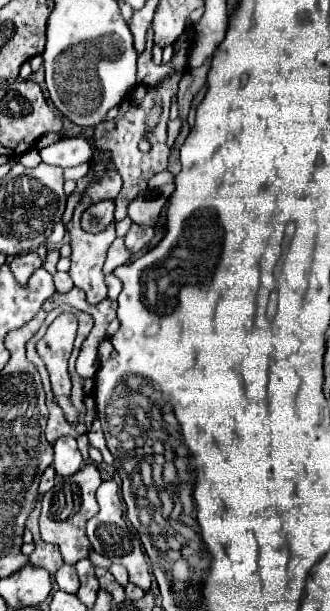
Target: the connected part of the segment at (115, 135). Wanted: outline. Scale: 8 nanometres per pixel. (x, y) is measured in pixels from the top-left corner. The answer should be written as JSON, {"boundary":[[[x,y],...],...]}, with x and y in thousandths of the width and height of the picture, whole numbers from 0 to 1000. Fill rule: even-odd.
{"boundary":[[[567,52],[555,56],[536,69],[530,69],[530,92],[524,92],[524,108],[530,108],[530,121],[488,141],[488,144],[452,144],[452,141],[421,141],[415,144],[415,154],[421,154],[421,164],[433,167],[397,167],[397,164],[379,164],[367,170],[367,183],[348,196],[324,196],[312,203],[300,203],[300,209],[288,209],[288,219],[282,219],[282,236],[294,245],[306,249],[336,249],[342,255],[342,268],[355,272],[367,291],[373,291],[373,308],[361,314],[361,321],[348,324],[348,363],[373,360],[385,354],[385,337],[397,327],[415,324],[421,314],[433,314],[445,308],[445,298],[458,288],[470,288],[476,282],[494,282],[506,278],[506,262],[512,262],[512,239],[500,239],[500,229],[506,229],[506,193],[512,193],[512,170],[518,170],[518,157],[530,157],[536,151],[536,137],[548,131],[548,121],[555,121],[555,111],[567,115],[567,85],[579,79],[579,65],[585,65],[585,56]],[[470,170],[488,170],[488,190],[494,190],[494,209],[458,209],[445,213],[445,187],[458,183],[458,177]],[[445,223],[445,229],[458,232],[458,249],[433,252],[421,249],[415,236]]]}

